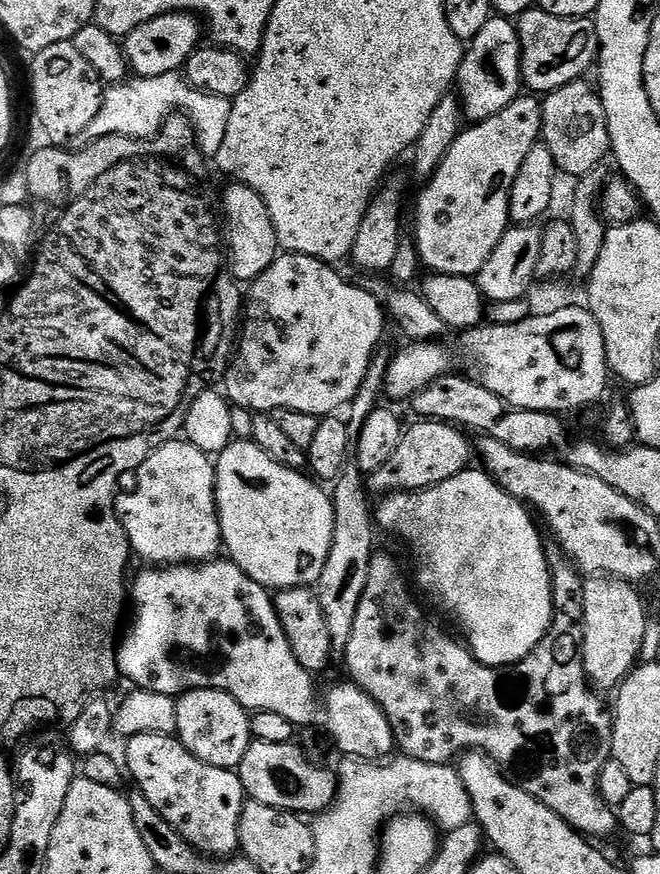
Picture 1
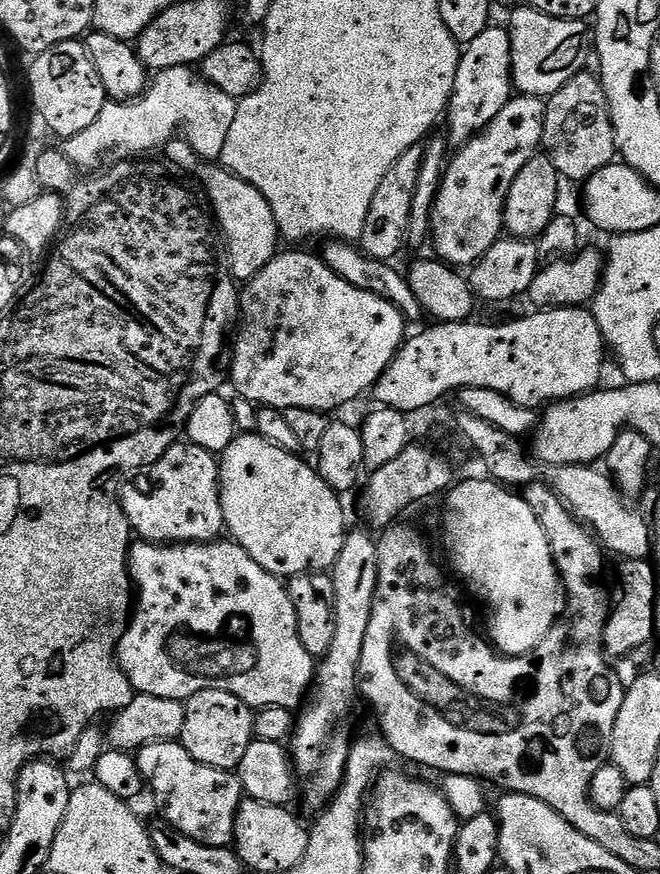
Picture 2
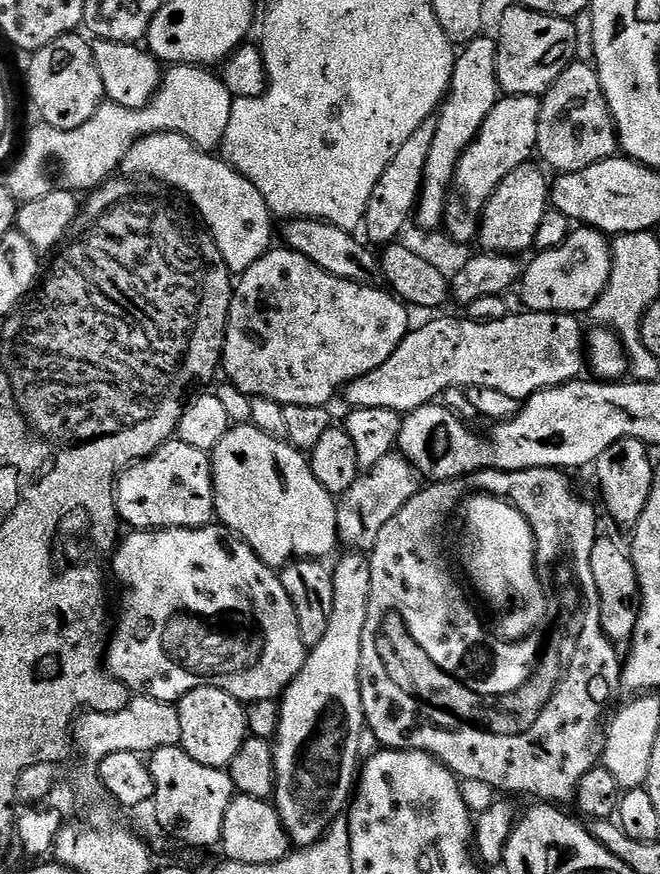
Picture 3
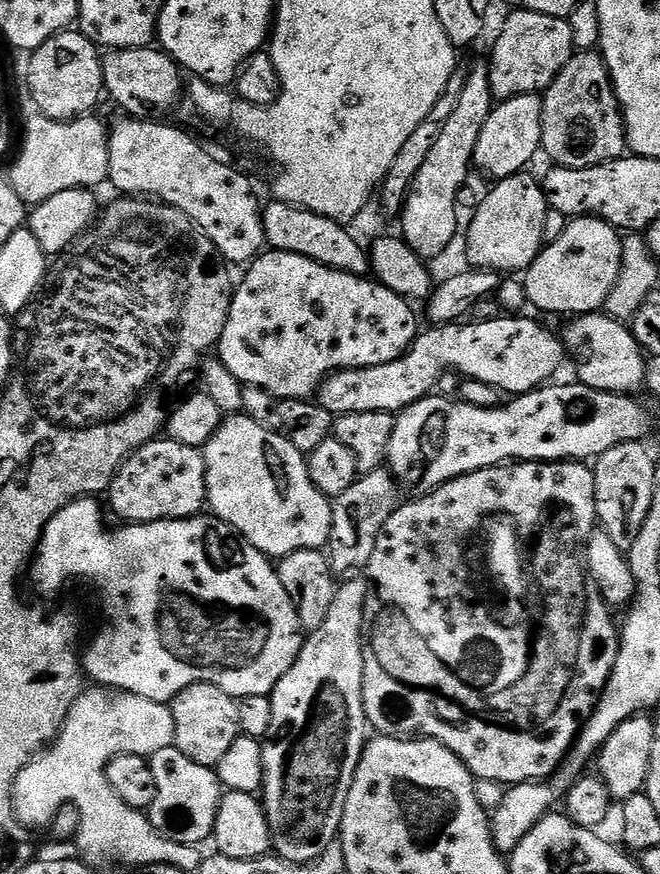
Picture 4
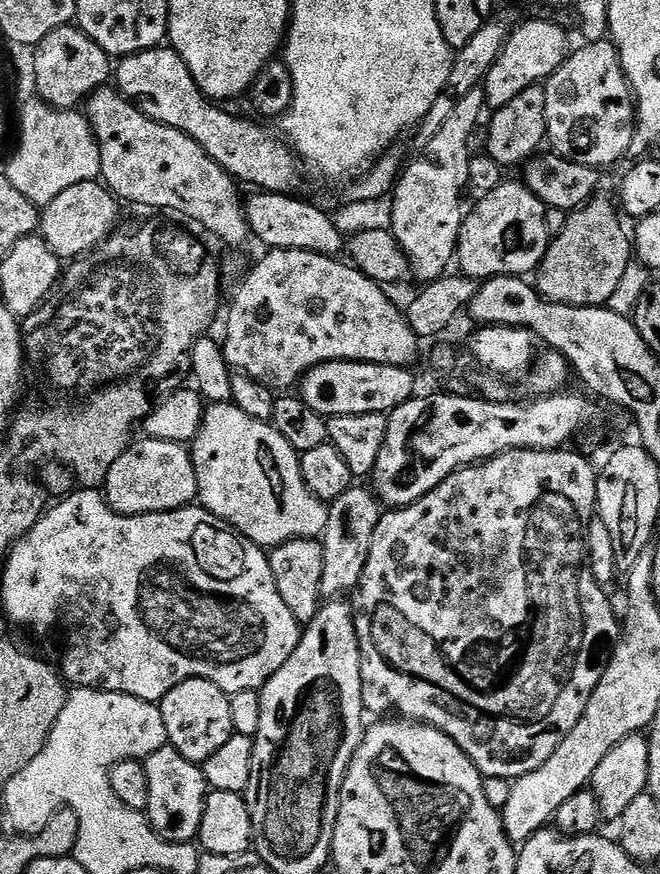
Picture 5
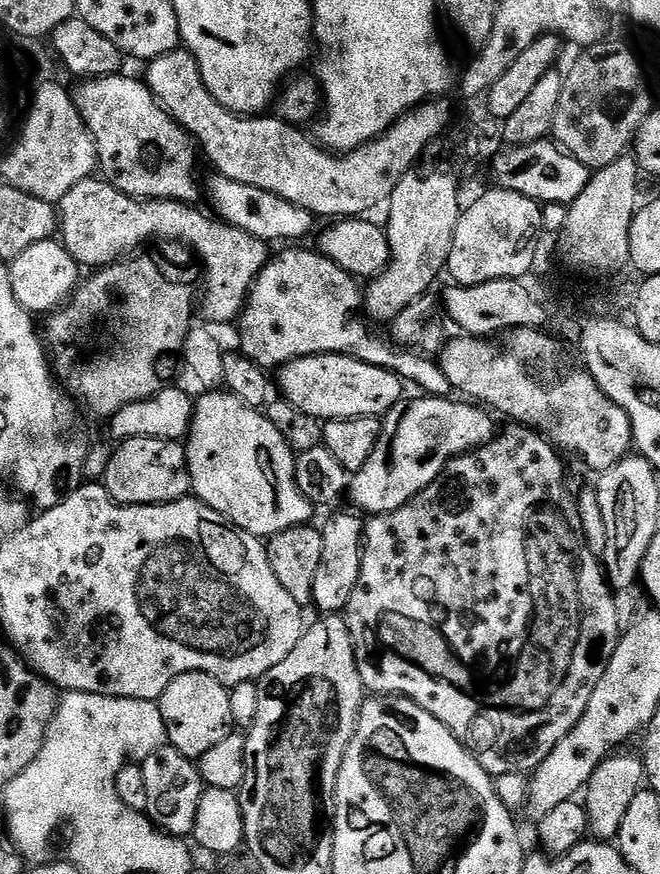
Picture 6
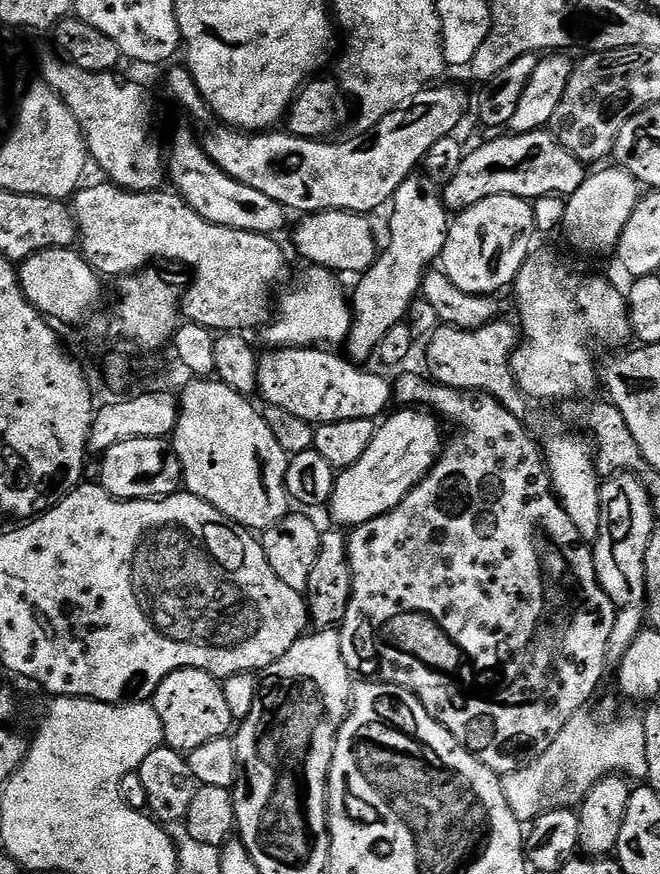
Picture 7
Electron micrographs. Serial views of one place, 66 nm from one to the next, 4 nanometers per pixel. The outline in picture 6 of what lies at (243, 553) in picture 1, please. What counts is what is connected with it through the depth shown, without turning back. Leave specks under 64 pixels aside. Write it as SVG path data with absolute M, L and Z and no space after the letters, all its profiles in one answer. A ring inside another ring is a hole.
M208 390L203 393L201 400L195 401L192 410L192 425L186 437L186 451L188 453L188 469L190 470L190 478L192 479L192 492L195 499L201 500L206 506L210 506L218 514L222 514L235 528L241 532L248 532L251 536L259 536L261 538L271 538L276 536L282 530L290 530L291 528L303 528L309 523L308 520L314 512L314 506L302 494L302 490L298 490L298 482L296 481L296 456L291 446L282 438L282 434L278 434L278 430L274 430L274 422L268 420L267 415L263 411L246 406L237 396L233 396L227 390Z

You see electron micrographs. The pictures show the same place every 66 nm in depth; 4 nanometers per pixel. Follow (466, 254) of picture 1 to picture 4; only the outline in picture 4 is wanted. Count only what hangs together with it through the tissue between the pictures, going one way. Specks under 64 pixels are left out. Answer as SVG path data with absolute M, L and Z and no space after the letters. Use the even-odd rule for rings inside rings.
M539 95L515 96L509 100L499 101L493 107L490 118L486 118L486 126L482 126L482 134L478 134L478 146L472 159L475 167L481 168L493 181L505 180L516 172L525 171L528 163L541 151L542 145L542 106L543 99Z

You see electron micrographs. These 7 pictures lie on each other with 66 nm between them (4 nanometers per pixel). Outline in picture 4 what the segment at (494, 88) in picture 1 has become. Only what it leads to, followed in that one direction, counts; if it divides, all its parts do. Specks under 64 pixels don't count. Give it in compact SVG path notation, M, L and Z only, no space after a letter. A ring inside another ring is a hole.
M481 62L477 68L467 69L458 106L442 126L425 164L413 180L403 211L398 216L403 240L419 256L431 258L441 254L458 233L456 195L463 190L468 180L468 167L471 169L474 164L472 155L478 146L478 134L482 134L482 126L486 126L486 118L490 118L493 107L488 65Z

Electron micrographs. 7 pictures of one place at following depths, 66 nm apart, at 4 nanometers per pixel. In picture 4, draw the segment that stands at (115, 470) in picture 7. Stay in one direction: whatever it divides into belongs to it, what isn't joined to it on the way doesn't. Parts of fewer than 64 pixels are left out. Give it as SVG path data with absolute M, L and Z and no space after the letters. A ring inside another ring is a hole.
M167 438L152 440L133 452L116 471L106 499L114 515L134 524L185 520L201 515L208 502L204 453L199 448L182 446L182 442Z

